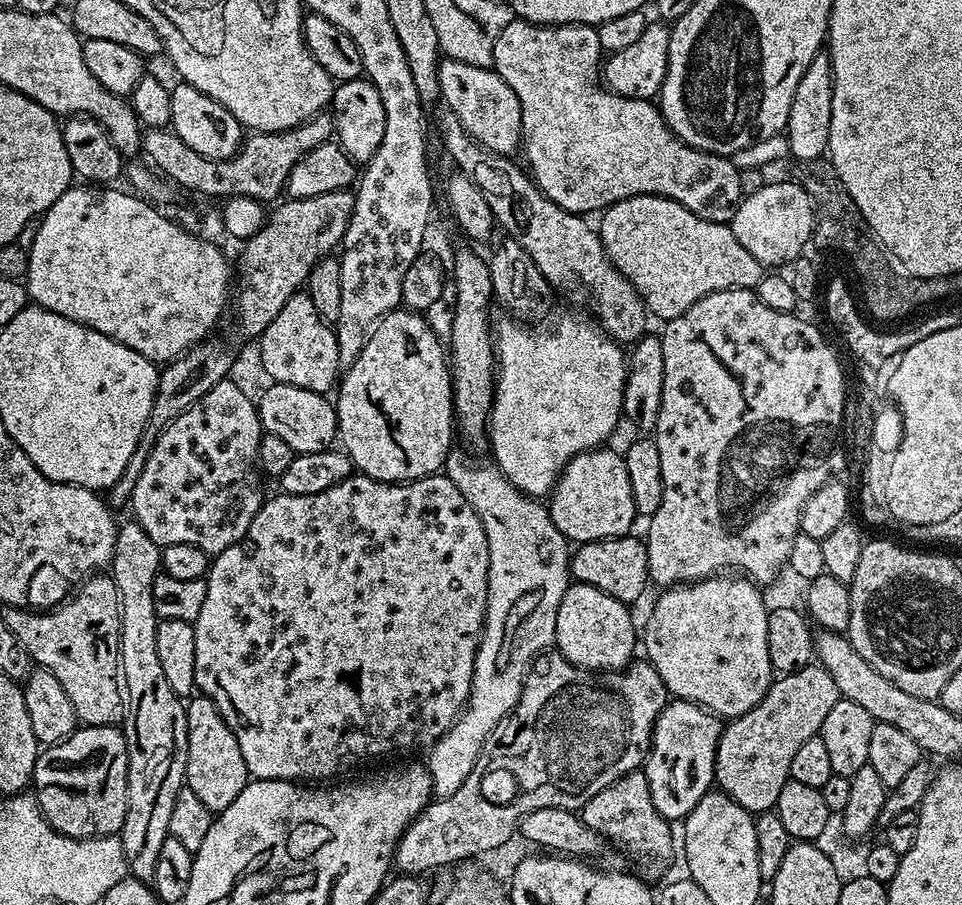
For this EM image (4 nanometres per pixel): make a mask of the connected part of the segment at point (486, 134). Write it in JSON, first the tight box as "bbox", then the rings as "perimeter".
{"bbox":[438,58,522,154],"perimeter":[[[447,58],[441,59],[438,70],[438,82],[443,103],[448,103],[451,115],[462,122],[462,126],[474,137],[483,148],[491,152],[512,154],[521,143],[522,114],[520,103],[506,86],[503,78],[492,68],[470,66],[466,62],[458,62]]]}

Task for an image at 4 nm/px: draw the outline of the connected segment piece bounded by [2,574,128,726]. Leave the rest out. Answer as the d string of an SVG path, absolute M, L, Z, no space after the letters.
M93 574L79 585L76 597L67 604L61 603L51 610L29 610L28 608L5 607L2 619L16 635L17 642L25 648L29 657L39 667L45 668L66 690L66 698L76 711L77 721L85 725L119 725L126 715L128 691L120 674L120 602L118 590L111 575Z

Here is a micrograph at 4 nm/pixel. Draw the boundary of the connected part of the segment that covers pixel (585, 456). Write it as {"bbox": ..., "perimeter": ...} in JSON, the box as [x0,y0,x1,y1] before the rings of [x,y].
{"bbox":[546,446,638,545],"perimeter":[[[601,446],[578,454],[556,479],[556,485],[547,501],[546,507],[554,526],[558,526],[568,541],[577,545],[588,544],[591,540],[607,540],[613,536],[627,536],[633,531],[632,523],[638,520],[634,494],[630,490],[630,474],[626,474],[626,462],[619,451],[611,452],[610,449],[611,447]]]}

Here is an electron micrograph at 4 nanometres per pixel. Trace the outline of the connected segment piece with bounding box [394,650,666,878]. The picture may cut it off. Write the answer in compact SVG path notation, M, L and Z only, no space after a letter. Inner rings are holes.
M549 650L540 653L526 674L524 685L522 686L522 694L518 698L514 710L508 716L507 720L498 722L498 726L494 726L494 730L488 735L486 742L482 746L480 756L474 762L474 770L470 770L466 782L462 782L462 786L458 786L458 790L449 792L443 798L436 798L428 803L413 818L408 829L402 834L402 838L396 844L396 854L394 857L395 871L405 876L420 878L425 875L423 872L432 872L435 868L446 867L447 864L456 866L461 862L471 861L473 858L476 858L479 852L492 852L495 848L502 847L511 836L514 836L520 819L526 814L530 814L534 810L542 810L543 808L565 808L571 812L576 812L584 808L586 802L590 802L590 798L594 798L594 794L606 790L606 786L618 782L626 774L637 771L646 759L645 749L643 747L640 749L640 744L647 745L649 743L652 735L652 726L656 723L658 714L666 703L666 689L662 678L658 674L658 670L654 670L654 666L648 663L647 659L640 658L640 661L638 660L629 663L628 667L623 670L591 672L588 668L579 668L578 665L570 663L559 650ZM499 772L505 772L506 775L512 776L513 782L516 783L516 797L513 800L506 801L505 804L500 804L499 798L492 796L492 776L498 775Z

